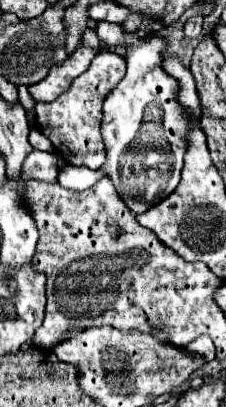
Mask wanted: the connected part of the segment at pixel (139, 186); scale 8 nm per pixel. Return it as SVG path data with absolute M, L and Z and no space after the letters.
M98 21L94 25L94 31L98 35L98 39L106 45L124 45L126 53L126 75L122 77L122 81L108 93L106 101L104 101L104 119L102 119L102 133L104 133L104 145L106 145L106 163L102 165L102 169L91 170L84 166L64 165L58 177L58 183L66 189L76 189L83 191L92 187L101 178L107 177L114 183L120 199L128 205L128 209L134 215L144 213L146 209L150 209L152 205L156 205L158 201L162 201L164 197L170 195L170 191L174 191L180 183L180 171L184 165L184 153L188 149L188 141L186 141L186 131L190 131L190 117L186 115L184 107L178 103L178 83L176 79L168 77L168 73L164 73L160 61L164 57L166 51L166 37L158 35L158 33L148 33L148 35L138 35L138 31L126 31L122 23L106 23L106 21Z

